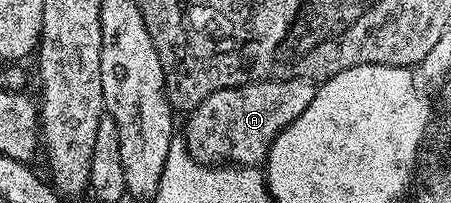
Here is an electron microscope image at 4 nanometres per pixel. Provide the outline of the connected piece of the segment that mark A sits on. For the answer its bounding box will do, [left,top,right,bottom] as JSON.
[184,79,315,165]

